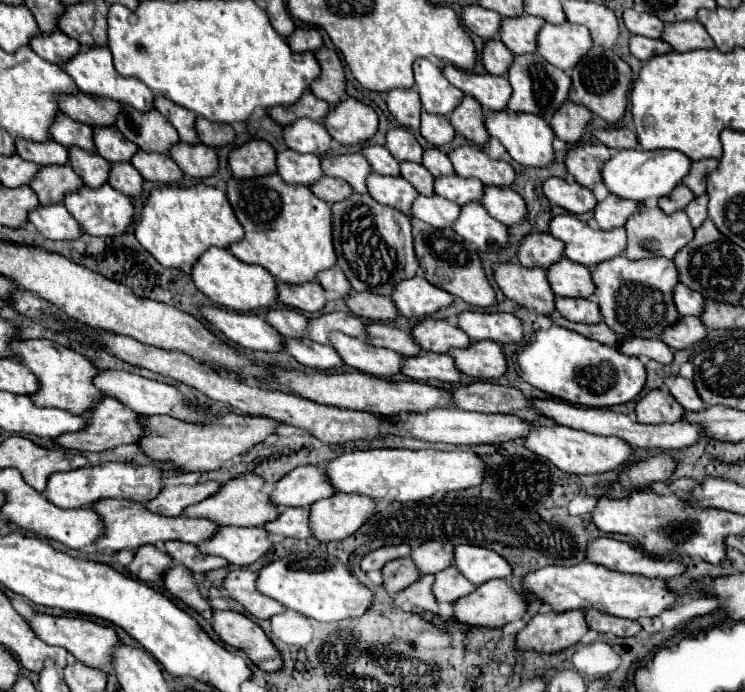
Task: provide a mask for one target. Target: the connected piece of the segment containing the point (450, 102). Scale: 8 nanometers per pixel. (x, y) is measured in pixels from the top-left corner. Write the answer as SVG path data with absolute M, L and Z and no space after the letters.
M421 59L415 61L413 71L425 111L437 115L451 115L459 107L463 93L445 79L443 69L437 63Z

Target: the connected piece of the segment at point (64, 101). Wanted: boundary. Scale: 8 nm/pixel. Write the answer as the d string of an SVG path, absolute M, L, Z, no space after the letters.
M79 93L77 97L61 97L61 111L89 127L115 127L121 105L117 105L117 101L97 101L87 93Z

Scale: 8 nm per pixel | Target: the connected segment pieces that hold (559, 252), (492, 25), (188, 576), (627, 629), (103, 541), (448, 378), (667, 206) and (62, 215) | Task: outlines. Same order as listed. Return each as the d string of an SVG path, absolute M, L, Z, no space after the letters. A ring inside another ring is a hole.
M531 233L523 239L519 249L519 261L523 267L549 269L563 259L565 245L557 241L551 233Z
M467 5L463 7L463 23L467 29L475 35L479 35L483 41L491 41L501 31L501 15L481 9L479 5Z
M173 565L165 571L163 575L163 589L167 589L173 597L177 597L179 601L183 601L187 607L195 609L201 617L205 617L207 621L211 621L211 605L209 601L199 593L193 573L189 573L183 565ZM207 611L209 613L203 613Z
M585 613L585 621L589 629L605 633L605 635L615 635L615 637L633 637L637 631L641 631L641 625L631 619L619 619L619 617L609 617L605 613Z
M101 499L101 501L95 501L93 505L89 505L89 509L95 511L101 517L101 521L103 521L103 535L97 537L97 541L93 543L99 551L103 551L103 549L135 551L141 545L149 545L149 543L155 545L155 543L163 543L163 541L169 541L169 539L177 539L177 541L185 541L185 543L197 545L197 543L209 539L217 531L217 525L207 521L207 519L155 515L155 513L149 513L143 503L137 503L137 501Z
M423 353L417 357L405 359L405 369L401 369L413 381L441 381L457 385L461 383L461 371L455 365L455 359L447 353Z
M679 185L669 197L659 199L659 207L661 207L667 215L671 215L671 213L675 213L675 211L683 211L685 205L689 205L689 201L693 201L693 199L695 199L695 195L693 195L685 185Z
M39 205L35 211L29 213L29 221L43 237L53 241L75 241L83 235L81 227L65 209L65 205Z

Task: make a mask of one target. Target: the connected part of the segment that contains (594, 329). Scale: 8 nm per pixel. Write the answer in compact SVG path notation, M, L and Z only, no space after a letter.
M553 311L549 317L553 319L553 323L557 323L557 325L561 325L561 327L567 327L567 329L571 329L571 331L577 331L577 333L581 333L581 335L585 335L585 337L589 337L589 339L595 339L595 341L599 341L599 343L603 343L603 345L611 345L611 347L617 347L617 345L619 345L617 335L615 335L605 323L597 323L597 325L573 323L573 321L563 319L557 311Z

